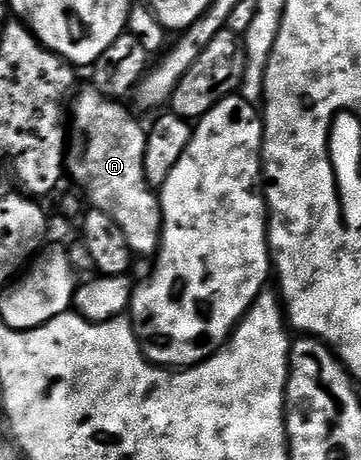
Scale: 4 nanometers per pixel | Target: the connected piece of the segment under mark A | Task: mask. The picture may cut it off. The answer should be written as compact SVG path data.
M87 86L87 88L79 87L76 95L73 97L72 103L68 108L69 124L68 124L68 143L66 145L66 167L65 171L79 184L80 187L86 191L85 199L90 199L89 207L91 209L108 214L108 218L112 218L116 222L116 226L120 226L120 230L124 233L124 238L128 238L128 246L131 253L135 257L138 256L150 256L153 257L157 253L159 246L162 245L162 201L159 193L155 189L150 187L150 184L146 180L146 171L144 170L144 154L146 153L146 138L148 135L147 129L142 128L142 124L133 116L135 113L131 111L129 107L125 108L125 103L122 100L112 100L109 96L106 96L96 87Z

